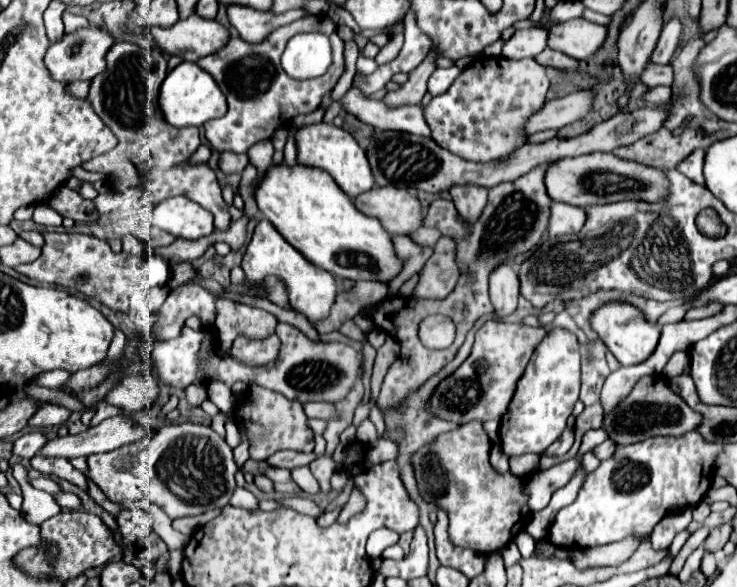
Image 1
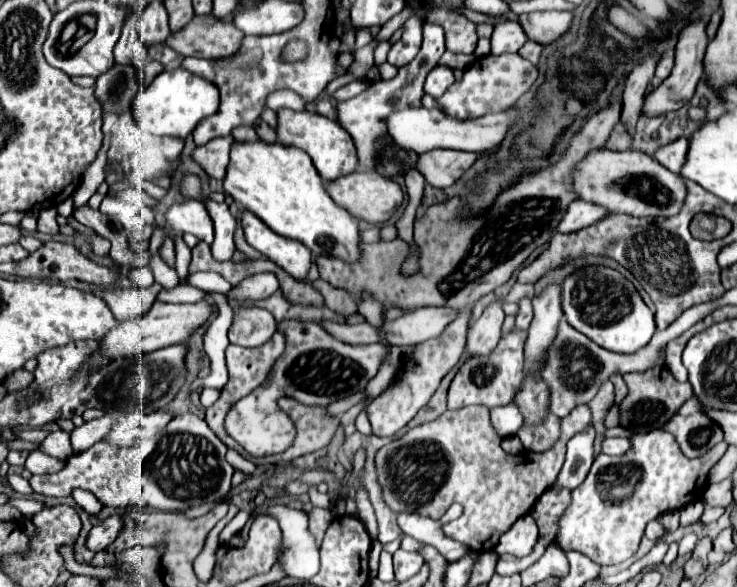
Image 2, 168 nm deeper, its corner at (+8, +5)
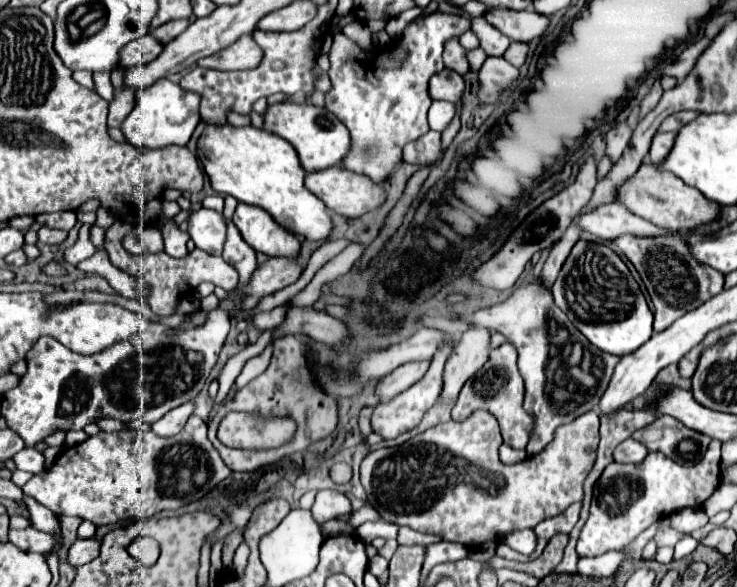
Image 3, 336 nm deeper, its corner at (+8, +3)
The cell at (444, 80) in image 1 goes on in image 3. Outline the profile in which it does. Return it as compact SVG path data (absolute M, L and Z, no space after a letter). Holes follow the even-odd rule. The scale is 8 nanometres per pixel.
M444 68L442 72L438 72L436 76L430 78L432 100L448 100L452 104L458 104L464 96L464 90L466 90L464 78L460 74L456 74L454 70Z

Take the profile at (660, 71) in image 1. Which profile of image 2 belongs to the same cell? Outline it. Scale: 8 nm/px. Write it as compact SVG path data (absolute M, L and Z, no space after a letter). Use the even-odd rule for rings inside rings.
M662 56L660 62L658 62L658 68L656 68L656 76L658 76L660 80L668 78L670 72L672 72L672 66L674 66L674 58L670 58L670 56Z

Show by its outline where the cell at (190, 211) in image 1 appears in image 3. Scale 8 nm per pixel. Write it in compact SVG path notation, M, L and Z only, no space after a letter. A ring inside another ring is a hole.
M200 208L190 218L188 234L194 240L196 248L212 256L220 256L226 238L226 222L228 220L224 218L222 212Z

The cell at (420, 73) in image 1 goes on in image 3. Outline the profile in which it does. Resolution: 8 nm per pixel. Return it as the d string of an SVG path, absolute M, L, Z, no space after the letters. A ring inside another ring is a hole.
M420 16L404 28L398 42L392 42L388 48L374 48L368 58L364 58L360 44L340 32L334 36L328 54L332 64L328 70L332 90L326 94L326 108L340 118L352 138L352 146L342 162L346 170L382 184L394 166L402 162L402 148L430 130L426 122L426 112L432 102L428 96L428 80L444 70L442 52L448 38L458 38L468 28L470 20L464 16ZM396 46L408 50L404 62L392 62L392 50Z

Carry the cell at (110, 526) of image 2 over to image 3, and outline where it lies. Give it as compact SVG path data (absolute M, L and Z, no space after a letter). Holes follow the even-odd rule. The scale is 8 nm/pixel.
M88 538L88 540L76 540L68 550L68 564L72 568L80 568L82 564L88 564L100 554L100 540Z

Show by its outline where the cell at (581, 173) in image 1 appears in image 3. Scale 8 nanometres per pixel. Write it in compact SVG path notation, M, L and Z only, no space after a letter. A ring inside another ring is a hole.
M642 164L640 170L620 186L618 202L622 202L634 214L640 214L642 218L650 220L652 224L662 226L672 232L692 230L702 224L708 224L708 222L712 222L712 218L716 218L716 210L720 210L720 206L716 202L704 198L704 194L700 194L700 190L686 186L680 178L676 178L668 172L658 172L658 168L654 164Z

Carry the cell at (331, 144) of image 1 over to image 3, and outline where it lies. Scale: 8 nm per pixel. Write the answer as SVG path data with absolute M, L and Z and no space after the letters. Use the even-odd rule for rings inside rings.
M280 102L280 104L268 106L268 110L264 114L264 130L274 132L274 134L282 136L284 140L288 140L294 146L294 150L300 158L300 164L306 172L324 170L324 168L340 164L340 160L346 156L346 152L350 148L350 134L346 130L346 126L326 108L314 106L308 102L304 102L304 104Z

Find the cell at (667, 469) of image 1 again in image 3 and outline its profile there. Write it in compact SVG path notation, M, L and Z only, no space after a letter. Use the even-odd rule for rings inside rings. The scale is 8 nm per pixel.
M712 440L704 458L692 466L680 466L662 452L650 452L640 464L612 462L594 486L590 518L578 538L580 556L600 556L608 550L626 548L642 530L684 508L702 508L720 484L720 442Z

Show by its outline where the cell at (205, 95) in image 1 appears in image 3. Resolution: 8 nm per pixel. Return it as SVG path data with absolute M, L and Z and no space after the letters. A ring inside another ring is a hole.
M160 80L154 86L140 90L136 94L136 106L134 110L124 118L124 122L120 124L120 130L126 138L126 142L130 142L132 146L140 148L140 150L158 150L164 146L186 146L196 124L200 122L200 96L196 92L188 92L184 88L180 88L180 84L174 84L170 80Z

